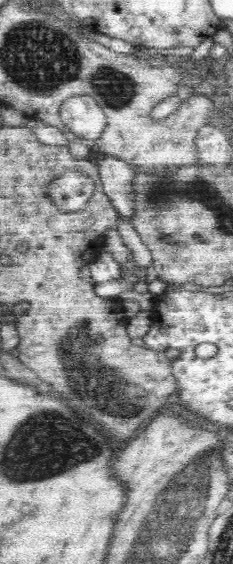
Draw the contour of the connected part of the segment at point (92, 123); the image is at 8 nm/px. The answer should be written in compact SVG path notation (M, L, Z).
M90 96L71 97L62 104L59 116L68 133L83 140L98 140L107 125L104 112Z

